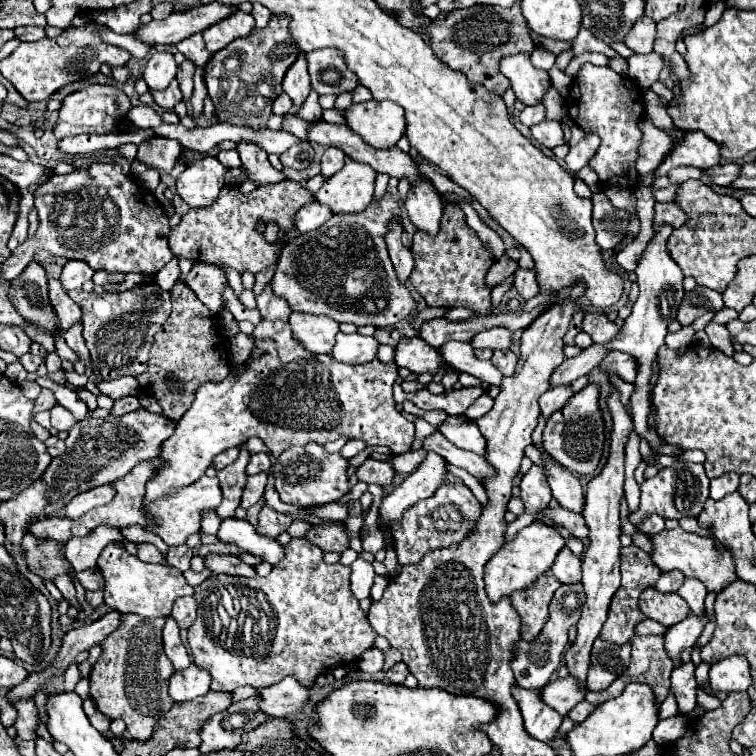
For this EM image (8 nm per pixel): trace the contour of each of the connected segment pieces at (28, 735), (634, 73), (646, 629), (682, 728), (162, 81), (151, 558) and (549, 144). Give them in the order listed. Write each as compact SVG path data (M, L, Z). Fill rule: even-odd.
M18 700L18 702L12 702L12 706L18 712L18 720L14 722L18 736L22 740L36 740L36 734L34 734L36 728L34 726L38 724L38 712L36 712L34 702L32 700Z
M656 52L632 54L630 58L626 58L626 62L628 62L628 76L636 80L642 88L650 88L658 80L658 74L664 66L662 56Z
M646 618L646 620L642 620L640 624L636 624L636 628L634 628L634 632L636 634L666 634L666 628L662 626L662 624L658 624L658 622L654 622L654 620L650 620L650 618Z
M681 715L662 719L658 722L660 730L658 730L658 728L654 730L652 740L654 740L656 744L670 744L670 742L676 742L678 738L682 738L686 733L686 724L686 718Z
M154 52L144 68L144 82L150 90L164 90L178 72L178 64L170 52Z
M140 544L140 546L138 546L138 558L140 558L142 562L152 562L152 564L158 564L158 562L164 560L162 554L158 552L158 548L152 546L152 544Z
M542 120L540 124L532 126L530 132L532 132L532 136L534 136L540 144L544 144L546 148L554 148L554 146L558 146L558 144L564 144L562 126L560 126L560 122L556 122L556 120Z

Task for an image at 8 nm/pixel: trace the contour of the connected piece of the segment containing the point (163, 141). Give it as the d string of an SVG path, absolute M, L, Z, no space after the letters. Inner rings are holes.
M152 136L152 138L144 140L144 142L138 146L138 156L136 156L136 158L138 158L140 162L148 164L150 168L170 172L172 166L176 164L176 160L180 158L180 152L182 152L180 142L170 140L170 138Z

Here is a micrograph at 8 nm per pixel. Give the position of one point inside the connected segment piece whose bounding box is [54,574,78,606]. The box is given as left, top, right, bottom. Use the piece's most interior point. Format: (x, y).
(64, 583)

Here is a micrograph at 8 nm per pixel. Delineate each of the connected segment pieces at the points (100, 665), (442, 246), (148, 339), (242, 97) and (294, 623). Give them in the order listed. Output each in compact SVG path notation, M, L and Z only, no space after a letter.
M126 614L122 626L102 642L102 656L92 666L88 676L90 696L98 710L108 718L122 718L128 726L128 734L136 740L148 740L152 736L158 714L166 714L174 704L168 694L168 680L174 674L174 668L162 646L164 622L164 618L142 618L138 614Z
M460 206L444 208L444 216L440 220L440 232L436 236L428 236L426 232L416 230L410 250L416 262L410 280L428 306L440 306L440 308L462 306L476 314L492 314L494 310L490 296L492 290L486 284L486 274L494 264L494 258L490 250L484 246L484 242L478 238L478 234L466 224Z
M154 282L136 286L120 294L96 294L82 288L68 294L84 312L84 340L92 360L100 366L104 380L120 376L138 376L148 368L154 334L170 316L170 294Z
M272 16L268 26L254 30L250 38L234 40L220 52L216 52L204 70L204 82L208 96L214 100L220 120L236 124L248 122L252 128L264 128L272 114L272 102L282 94L282 80L286 70L298 58L300 48L288 40L288 16Z
M292 538L284 546L284 560L274 564L266 578L240 578L228 574L212 574L194 594L198 602L198 618L188 628L188 644L194 654L194 664L210 672L210 690L232 692L240 686L266 688L286 676L296 676L304 686L312 686L322 670L344 666L374 646L376 632L360 610L358 600L350 592L350 566L326 564L322 550L304 538Z

